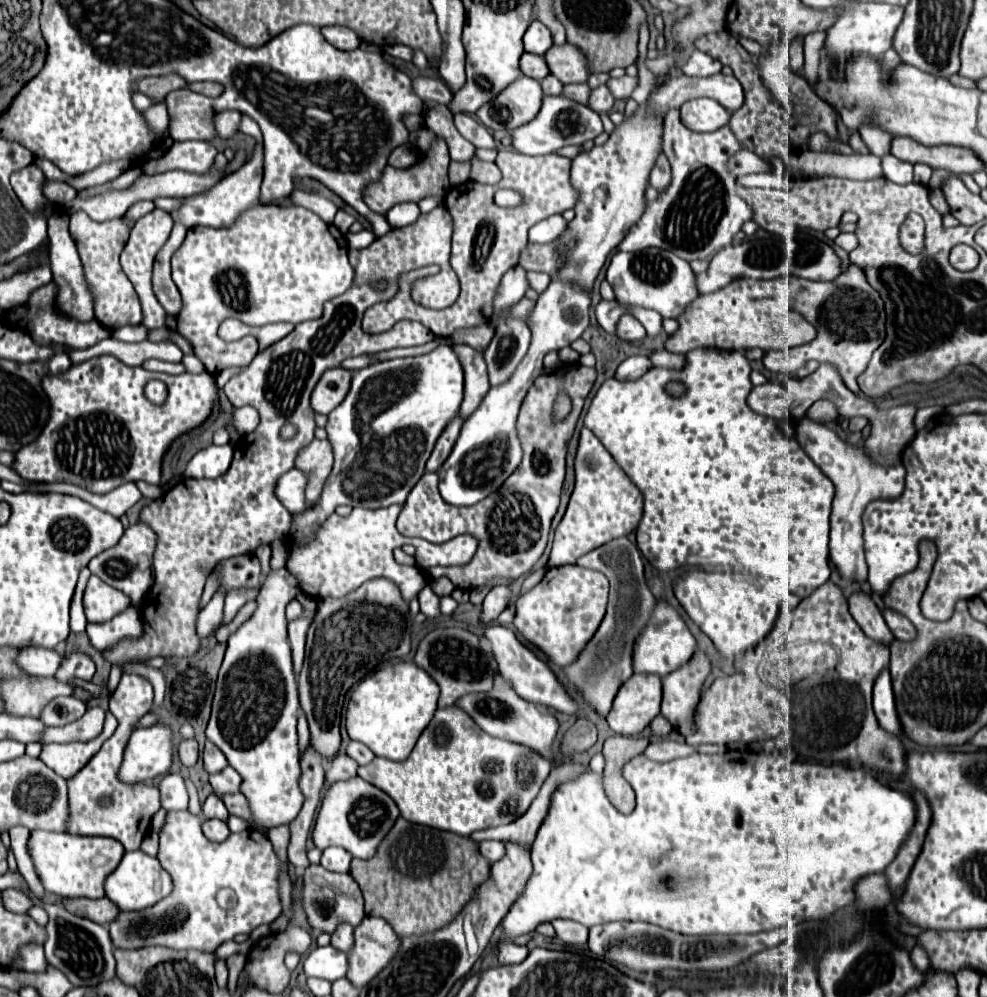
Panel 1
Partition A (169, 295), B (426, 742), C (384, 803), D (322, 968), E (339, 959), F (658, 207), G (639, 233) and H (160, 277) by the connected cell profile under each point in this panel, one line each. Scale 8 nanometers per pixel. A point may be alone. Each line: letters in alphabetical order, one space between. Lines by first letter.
A H
B
C
D E
F G

